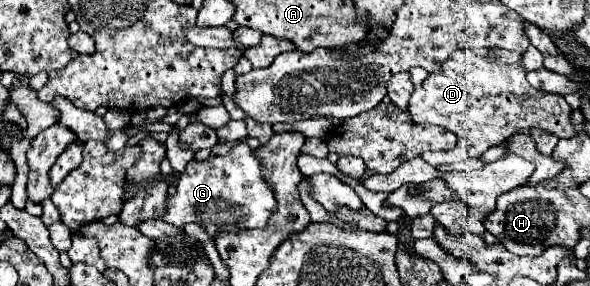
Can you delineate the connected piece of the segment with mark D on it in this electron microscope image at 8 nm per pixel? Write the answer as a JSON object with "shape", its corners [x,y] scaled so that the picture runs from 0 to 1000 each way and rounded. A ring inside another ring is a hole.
{"shape":[[[798,175],[768,182],[751,245],[727,259],[717,294],[703,301],[693,392],[707,434],[727,427],[771,462],[781,503],[758,531],[720,528],[714,552],[732,580],[812,552],[822,524],[842,510],[859,476],[900,448],[934,462],[944,483],[971,483],[971,441],[964,434],[968,378],[954,336],[903,315],[897,287],[890,287],[890,259],[893,245],[880,224],[849,231],[829,217],[822,196],[805,196]]]}

